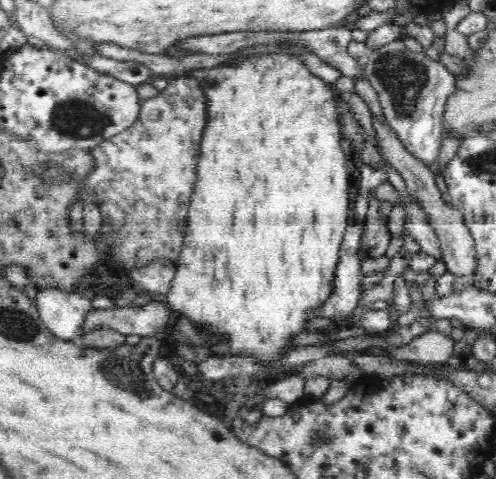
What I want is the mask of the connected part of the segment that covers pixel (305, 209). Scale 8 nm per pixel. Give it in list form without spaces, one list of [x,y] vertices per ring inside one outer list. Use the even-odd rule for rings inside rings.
[[[269,53],[263,55],[241,55],[238,54],[236,62],[215,66],[212,68],[200,68],[199,70],[192,70],[189,73],[191,77],[198,78],[199,81],[203,81],[203,85],[207,85],[207,97],[211,97],[211,125],[207,125],[207,137],[203,137],[203,149],[200,149],[200,156],[197,164],[197,181],[190,200],[190,209],[187,217],[187,228],[184,230],[184,242],[183,249],[180,254],[180,259],[176,263],[176,272],[174,278],[170,283],[170,289],[166,295],[165,302],[173,310],[175,315],[180,317],[181,321],[189,322],[192,326],[195,326],[201,334],[205,334],[205,338],[208,338],[208,351],[211,351],[211,355],[223,357],[223,355],[241,355],[241,353],[247,353],[247,355],[257,355],[259,359],[277,359],[277,355],[285,353],[287,351],[287,345],[289,341],[287,339],[293,339],[301,333],[307,331],[307,325],[309,321],[313,321],[313,315],[309,315],[309,309],[315,309],[315,307],[323,307],[329,297],[333,295],[334,281],[336,279],[336,273],[339,263],[339,253],[341,252],[341,244],[347,230],[349,223],[349,173],[347,172],[347,152],[344,150],[344,140],[342,133],[342,125],[340,124],[339,106],[336,103],[337,92],[332,84],[324,82],[321,78],[313,75],[305,67],[305,63],[301,62],[296,55],[289,55],[287,53]]]

